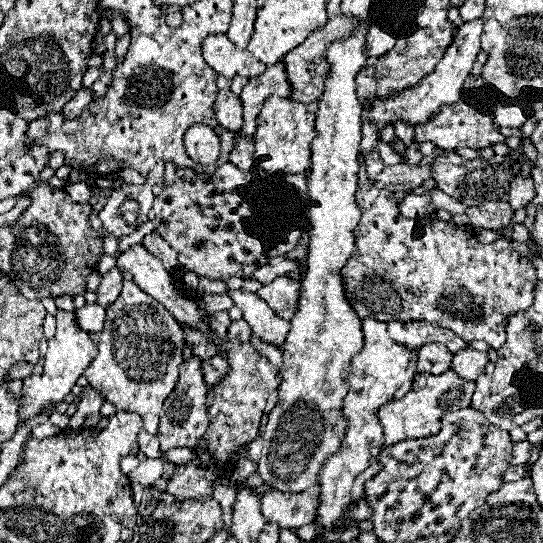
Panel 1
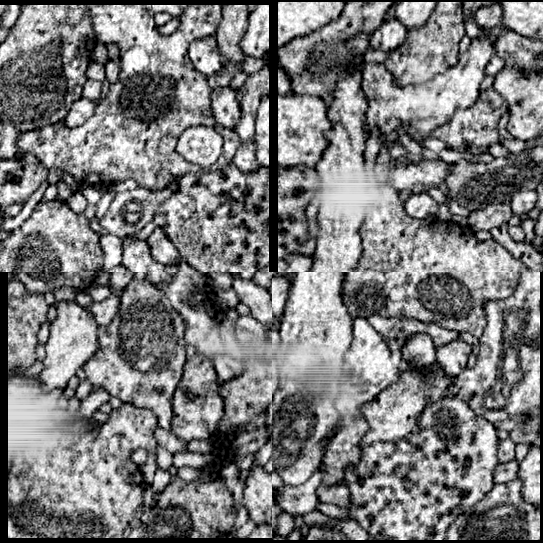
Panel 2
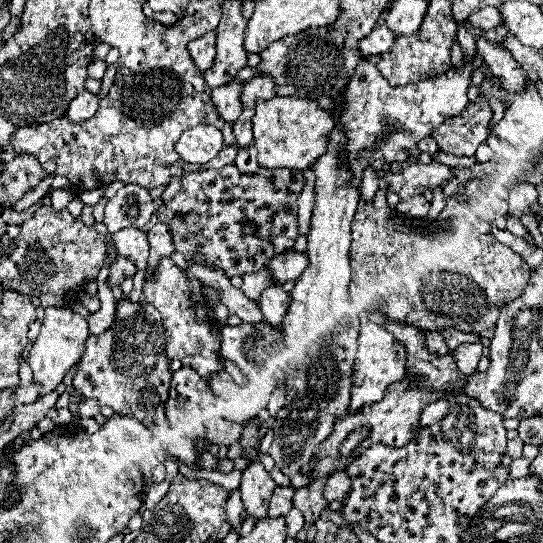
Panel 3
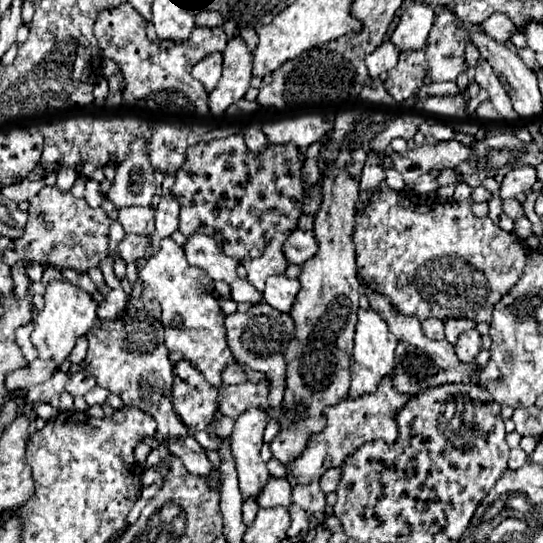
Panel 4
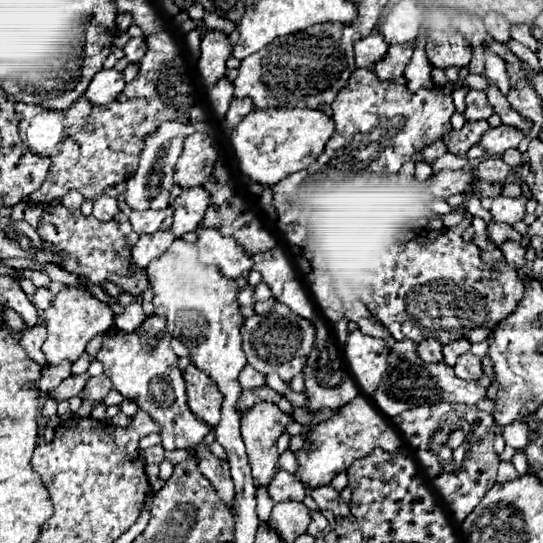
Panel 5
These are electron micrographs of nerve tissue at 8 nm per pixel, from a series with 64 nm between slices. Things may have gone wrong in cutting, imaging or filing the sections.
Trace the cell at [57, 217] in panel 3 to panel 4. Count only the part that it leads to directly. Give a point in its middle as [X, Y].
[64, 232]

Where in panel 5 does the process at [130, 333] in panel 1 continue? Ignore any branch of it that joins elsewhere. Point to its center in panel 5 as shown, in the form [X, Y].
[143, 367]

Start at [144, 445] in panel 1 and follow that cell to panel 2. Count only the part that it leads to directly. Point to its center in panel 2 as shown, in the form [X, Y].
[175, 445]

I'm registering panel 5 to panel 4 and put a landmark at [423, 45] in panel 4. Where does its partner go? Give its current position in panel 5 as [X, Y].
[414, 36]

